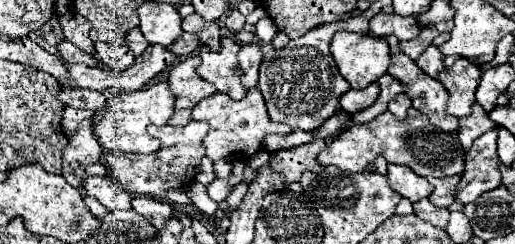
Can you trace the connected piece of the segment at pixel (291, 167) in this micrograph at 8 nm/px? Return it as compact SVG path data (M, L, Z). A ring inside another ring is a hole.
M336 135L330 139L314 139L306 145L298 145L292 149L282 149L278 153L272 153L270 165L276 173L284 173L286 185L290 185L292 181L298 181L304 171L314 171L314 173L320 171L318 153L322 149L326 149L324 143L330 143L334 139L336 139Z

